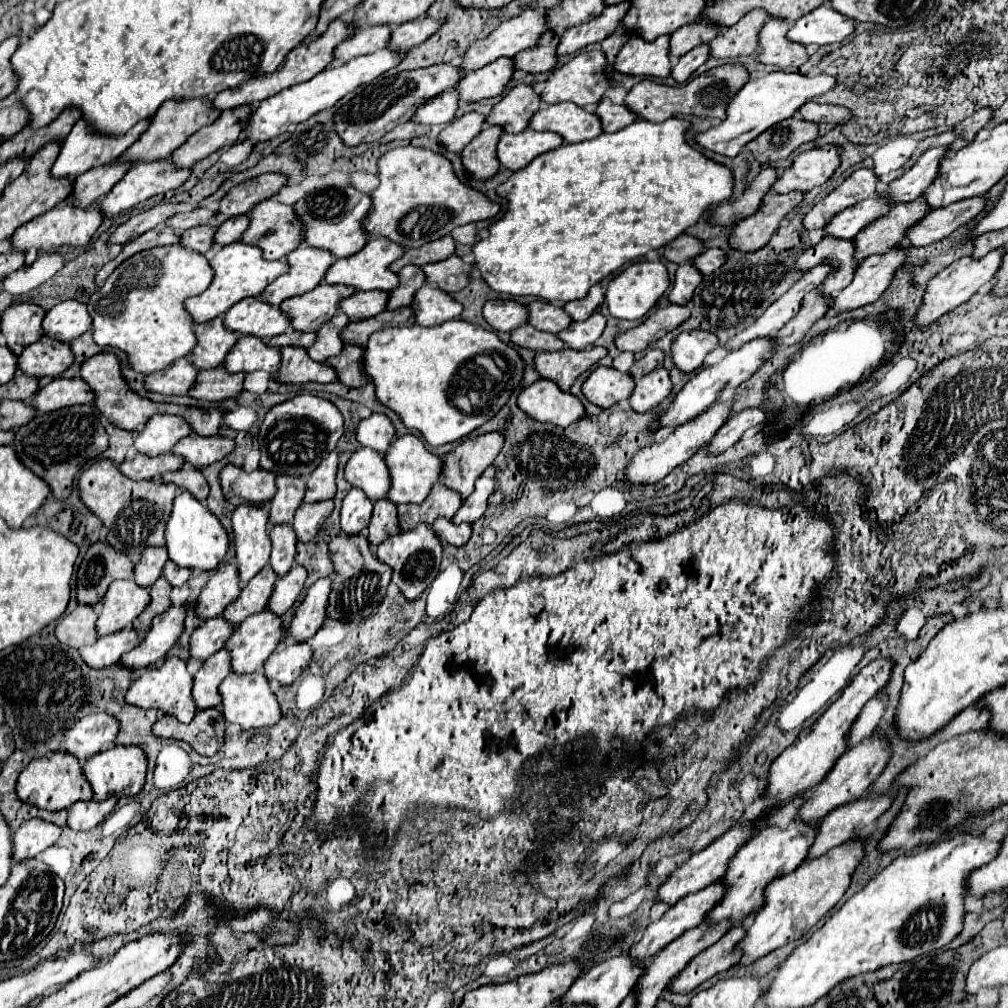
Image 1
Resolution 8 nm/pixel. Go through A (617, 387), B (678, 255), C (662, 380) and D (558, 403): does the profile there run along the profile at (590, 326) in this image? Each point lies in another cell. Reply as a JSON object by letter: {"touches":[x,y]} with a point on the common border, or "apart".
{"A":"apart","B":"apart","C":"apart","D":"apart"}

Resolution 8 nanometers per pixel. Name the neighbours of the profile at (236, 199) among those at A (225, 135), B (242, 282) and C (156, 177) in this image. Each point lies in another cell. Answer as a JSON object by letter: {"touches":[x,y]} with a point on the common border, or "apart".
{"A":"apart","B":"apart","C":"apart"}

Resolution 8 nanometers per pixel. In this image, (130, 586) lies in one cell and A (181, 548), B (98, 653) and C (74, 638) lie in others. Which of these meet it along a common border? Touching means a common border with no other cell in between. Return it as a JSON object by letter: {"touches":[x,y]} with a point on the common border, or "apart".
{"A":"apart","B":{"touches":[115,632]},"C":{"touches":[96,621]}}

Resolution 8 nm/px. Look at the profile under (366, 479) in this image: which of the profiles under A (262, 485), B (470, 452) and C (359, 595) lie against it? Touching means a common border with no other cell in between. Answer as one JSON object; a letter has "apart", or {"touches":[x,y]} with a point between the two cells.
{"A":"apart","B":"apart","C":"apart"}

